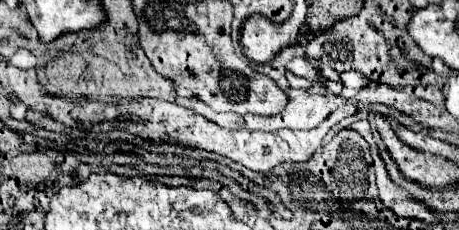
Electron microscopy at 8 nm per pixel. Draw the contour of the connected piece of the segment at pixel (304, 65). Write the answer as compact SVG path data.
M301 57L291 59L287 69L293 71L297 77L305 77L305 79L313 79L313 81L319 81L319 77L321 77L321 73L313 65L309 65L305 59L301 59Z

